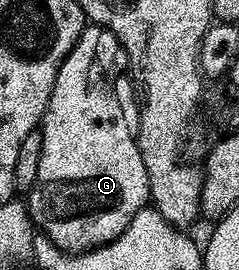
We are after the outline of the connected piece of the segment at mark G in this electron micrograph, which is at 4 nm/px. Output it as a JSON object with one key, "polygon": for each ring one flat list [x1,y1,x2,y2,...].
{"polygon":[[89,23,84,33,78,38,74,50,70,50,70,54,64,59,58,70,58,78,54,82,50,102,46,106,44,119,38,129,42,134,42,158,38,162,38,180,36,185,26,193,26,205,32,216,32,223,63,252,89,252,92,248,100,248,103,244,109,244,114,238,118,238,118,234,122,234,122,230,126,230,126,226,130,226,134,214,138,214,138,210,149,203,146,166,142,162,142,154,138,150,136,141,134,113,138,108,137,100,128,66,128,55,124,53,124,47,120,45,118,38,110,30,101,28,98,24]]}

